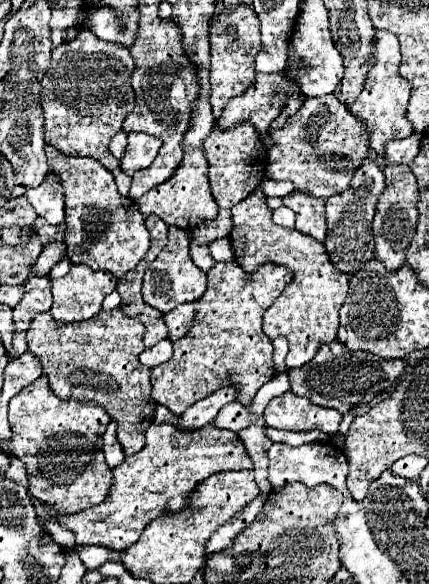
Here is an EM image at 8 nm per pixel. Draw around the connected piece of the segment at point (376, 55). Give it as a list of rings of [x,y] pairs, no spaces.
[[[375,29],[375,39],[371,43],[371,65],[367,71],[365,87],[355,99],[355,103],[349,107],[349,111],[357,117],[361,117],[367,123],[367,129],[371,133],[371,149],[379,155],[385,157],[385,145],[395,139],[405,139],[413,135],[413,127],[405,117],[407,111],[407,101],[411,93],[411,85],[407,79],[399,75],[399,65],[401,65],[401,53],[399,53],[399,41],[393,33]]]

